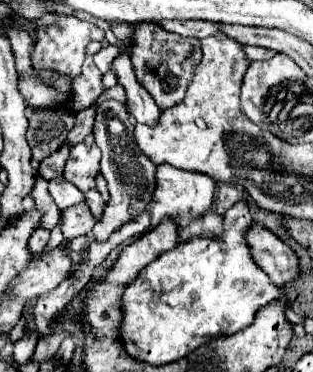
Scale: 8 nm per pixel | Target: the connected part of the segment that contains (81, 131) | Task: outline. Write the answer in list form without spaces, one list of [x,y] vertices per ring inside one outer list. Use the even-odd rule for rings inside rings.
[[[88,107],[88,109],[76,113],[76,125],[74,125],[74,129],[68,133],[68,143],[70,143],[72,147],[78,145],[80,141],[84,141],[84,137],[86,137],[88,133],[92,133],[92,129],[94,129],[94,115],[96,115],[96,109],[94,109],[94,107]]]

